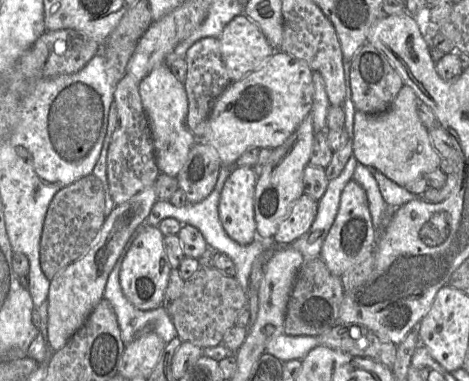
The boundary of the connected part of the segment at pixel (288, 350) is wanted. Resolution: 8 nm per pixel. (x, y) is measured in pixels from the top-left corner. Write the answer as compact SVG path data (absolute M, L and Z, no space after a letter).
M285 333L272 339L265 347L265 352L282 362L303 358L318 345L317 336L291 336Z

